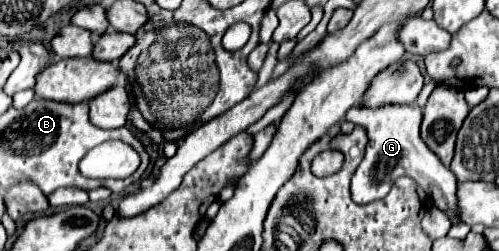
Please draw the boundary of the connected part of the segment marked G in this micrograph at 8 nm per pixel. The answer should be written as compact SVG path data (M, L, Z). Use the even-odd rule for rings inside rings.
M387 105L379 109L365 109L365 107L351 107L345 115L345 121L361 125L367 129L369 145L367 153L357 167L353 181L351 181L351 197L355 203L369 203L375 199L383 199L389 189L393 187L397 177L409 175L425 191L432 202L449 217L453 223L461 223L457 211L457 179L449 167L441 163L441 159L423 143L419 135L421 125L421 109L411 105Z

